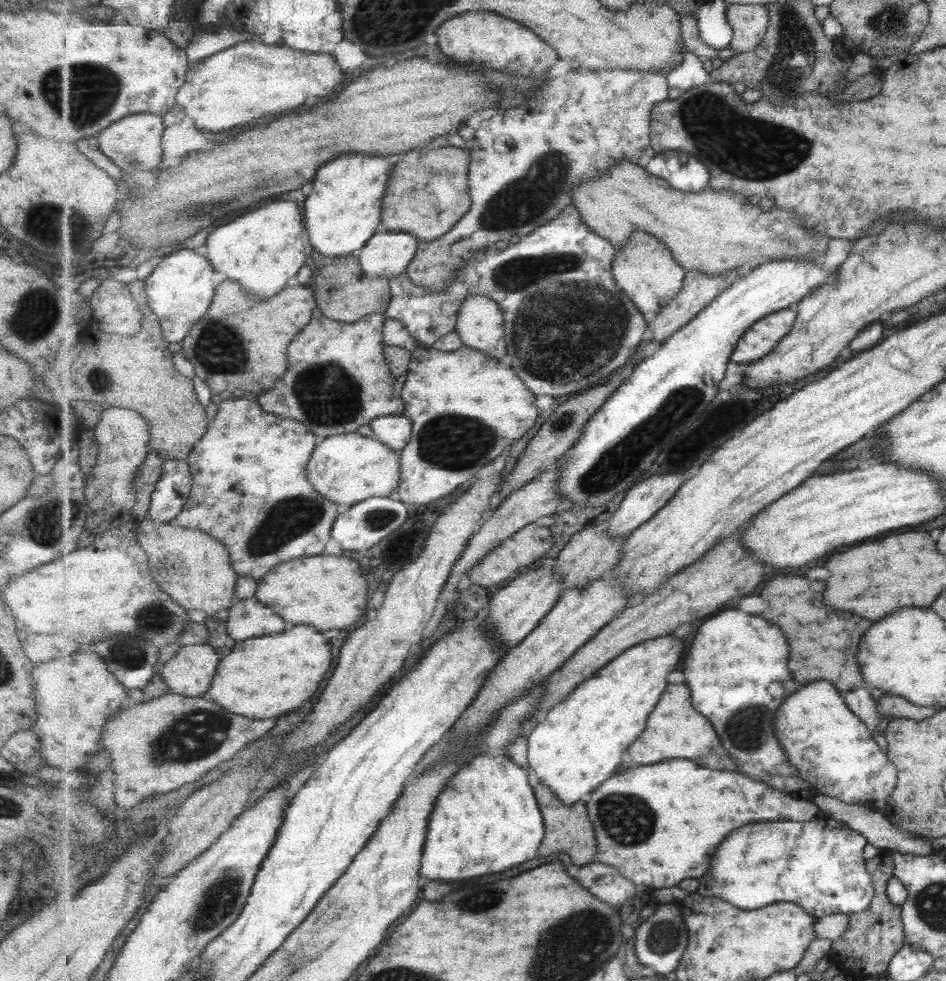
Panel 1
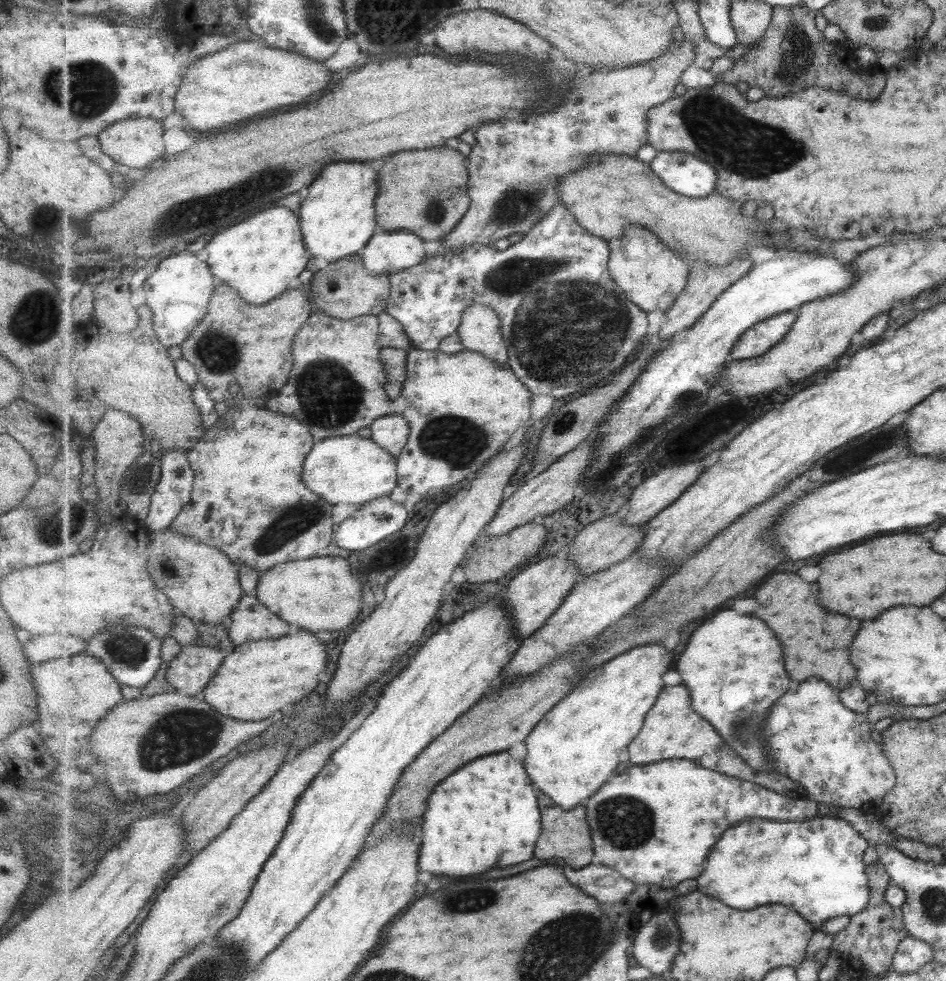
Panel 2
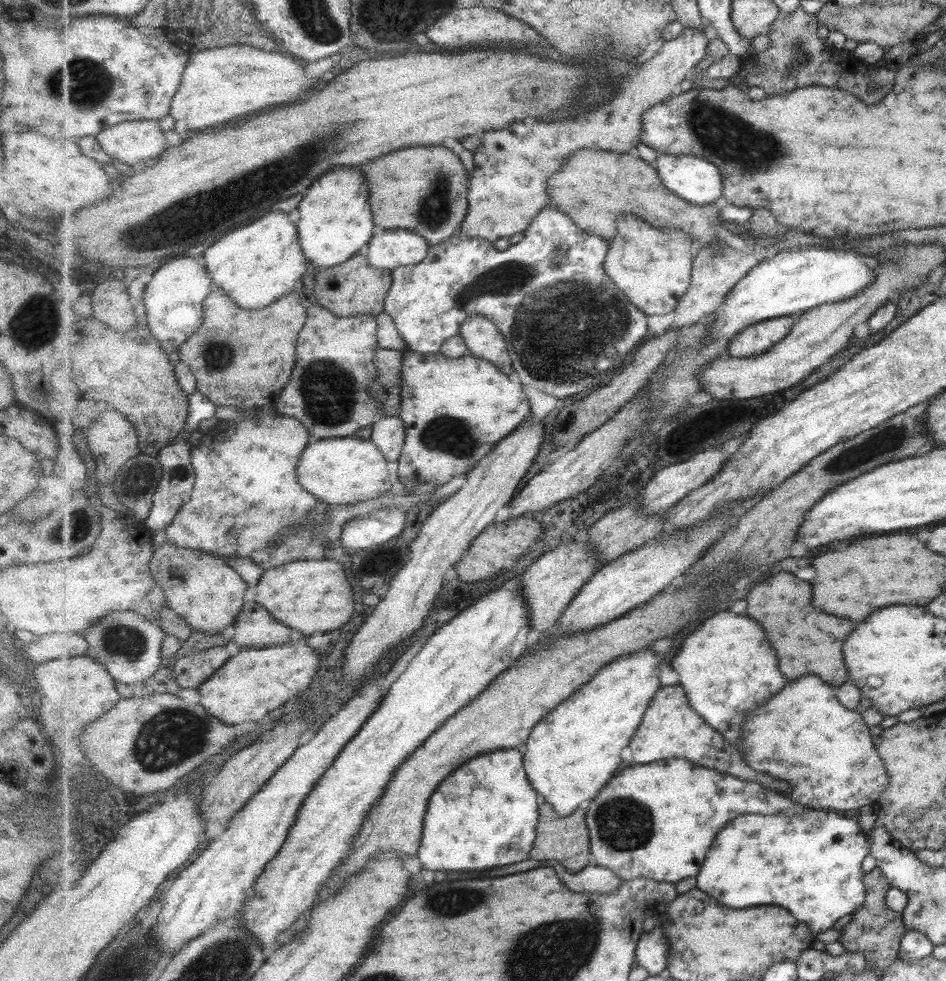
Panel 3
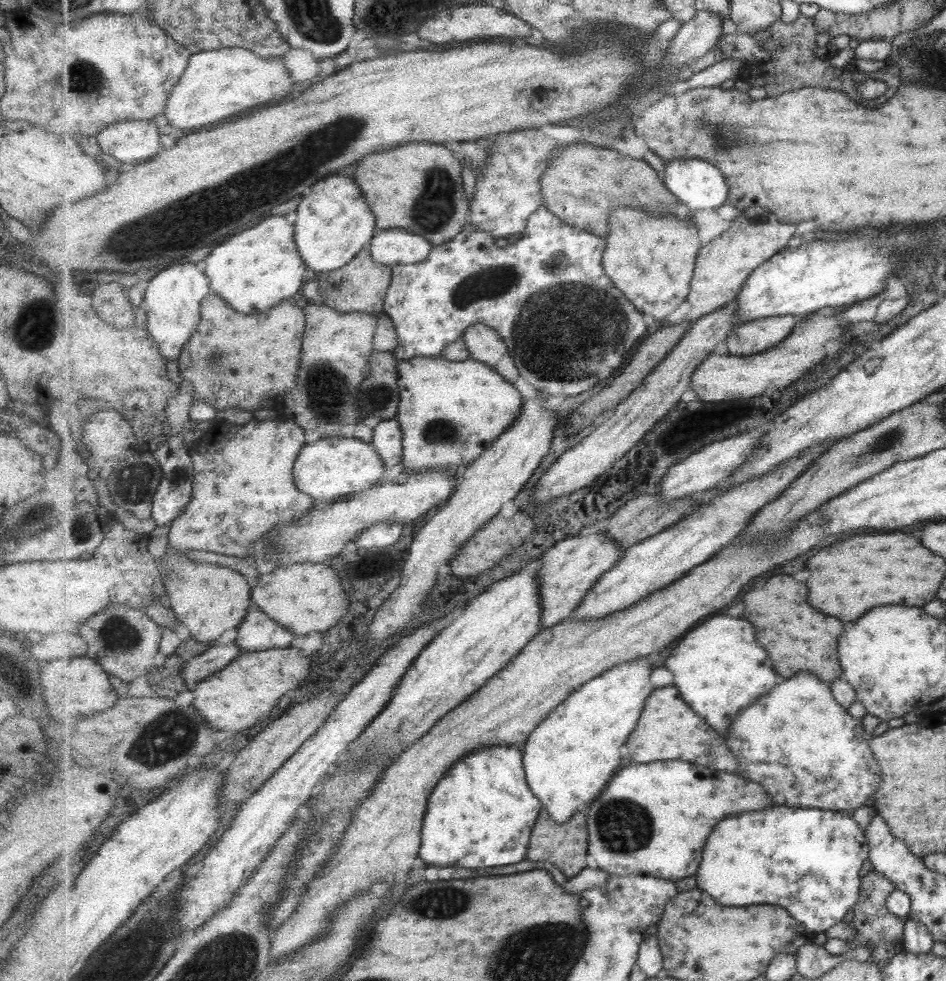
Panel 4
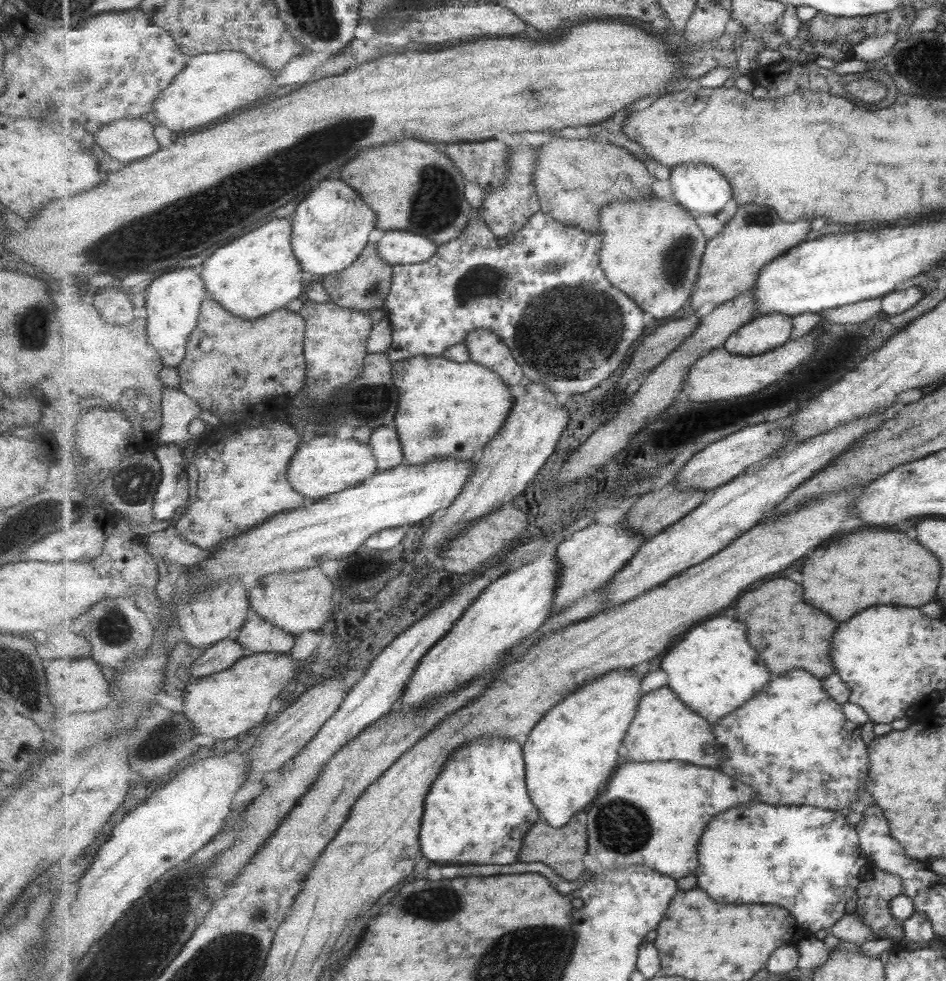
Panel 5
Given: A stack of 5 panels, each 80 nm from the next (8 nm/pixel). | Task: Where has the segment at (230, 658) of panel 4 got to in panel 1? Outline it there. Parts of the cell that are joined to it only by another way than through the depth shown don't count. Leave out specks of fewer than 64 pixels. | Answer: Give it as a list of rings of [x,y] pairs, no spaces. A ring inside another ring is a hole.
[[[207,644],[183,645],[177,655],[160,667],[160,675],[171,693],[197,698],[206,696],[222,660]]]

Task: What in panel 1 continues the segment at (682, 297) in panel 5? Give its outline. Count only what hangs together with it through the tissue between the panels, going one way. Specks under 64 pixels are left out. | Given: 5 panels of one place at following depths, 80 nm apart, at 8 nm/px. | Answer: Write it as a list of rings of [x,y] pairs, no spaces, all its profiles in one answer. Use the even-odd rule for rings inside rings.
[[[634,232],[626,246],[616,244],[618,253],[613,274],[618,285],[636,303],[640,312],[659,314],[684,288],[686,270],[673,256],[672,250],[647,232]]]

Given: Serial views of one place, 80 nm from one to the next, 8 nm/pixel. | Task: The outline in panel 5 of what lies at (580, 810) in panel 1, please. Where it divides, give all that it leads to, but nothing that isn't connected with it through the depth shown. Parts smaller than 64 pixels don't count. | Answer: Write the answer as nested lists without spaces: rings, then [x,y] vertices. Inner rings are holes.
[[[575,815],[573,822],[562,827],[554,827],[549,822],[540,819],[525,837],[521,858],[523,862],[543,861],[551,865],[563,878],[573,882],[578,881],[587,871],[583,858],[589,852],[588,825],[581,824]]]

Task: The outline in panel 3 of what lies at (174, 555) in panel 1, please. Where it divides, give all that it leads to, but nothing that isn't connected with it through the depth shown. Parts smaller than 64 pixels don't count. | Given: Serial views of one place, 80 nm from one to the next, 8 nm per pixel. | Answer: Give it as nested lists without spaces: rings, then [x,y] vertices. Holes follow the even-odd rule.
[[[166,541],[154,550],[151,562],[153,577],[165,591],[168,607],[181,616],[192,630],[217,634],[230,624],[233,626],[244,605],[249,585],[224,557],[203,550],[181,548]]]

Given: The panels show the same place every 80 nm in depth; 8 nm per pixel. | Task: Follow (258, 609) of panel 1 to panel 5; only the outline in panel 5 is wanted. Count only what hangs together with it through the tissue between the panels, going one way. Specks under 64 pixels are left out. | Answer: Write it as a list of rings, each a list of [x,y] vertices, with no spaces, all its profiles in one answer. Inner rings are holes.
[[[251,612],[237,639],[250,654],[291,653],[296,635],[269,622],[263,615]]]

